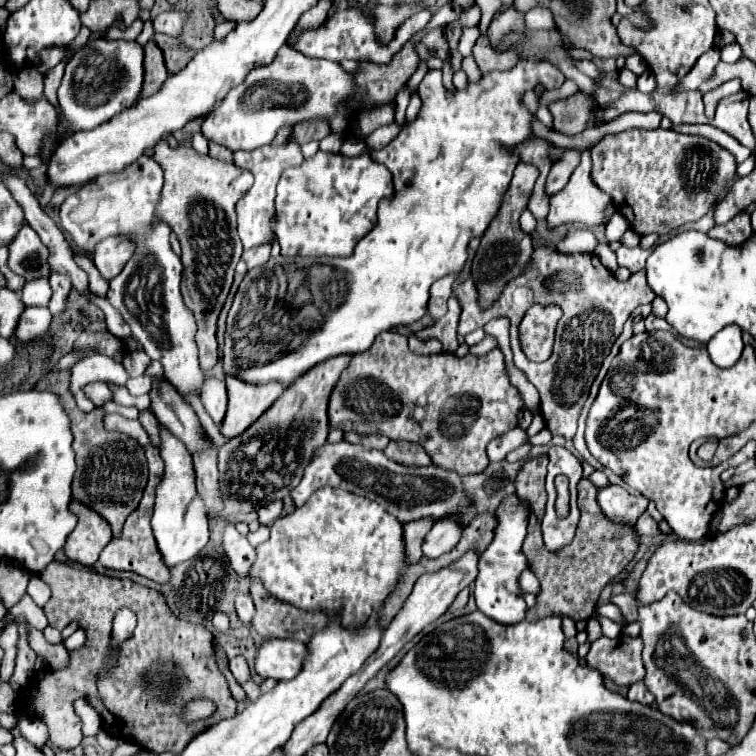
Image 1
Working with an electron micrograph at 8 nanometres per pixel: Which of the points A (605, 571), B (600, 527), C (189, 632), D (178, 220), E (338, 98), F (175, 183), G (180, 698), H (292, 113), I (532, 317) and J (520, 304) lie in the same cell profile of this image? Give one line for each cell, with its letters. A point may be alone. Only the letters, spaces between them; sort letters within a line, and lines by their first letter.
A B
C G
D F
E H
I
J

